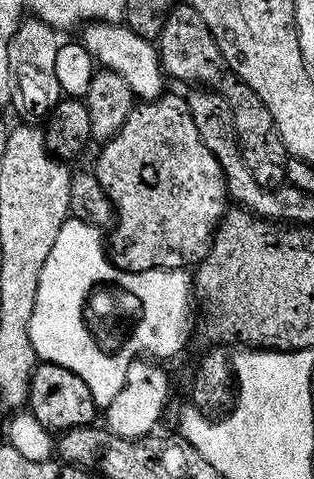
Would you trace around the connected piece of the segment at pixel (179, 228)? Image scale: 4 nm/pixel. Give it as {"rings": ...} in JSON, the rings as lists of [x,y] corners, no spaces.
{"rings":[[[163,93],[157,99],[135,102],[122,127],[110,139],[103,142],[100,149],[102,152],[99,153],[98,160],[92,164],[92,170],[94,176],[100,181],[104,193],[110,199],[111,206],[114,207],[114,221],[112,230],[109,232],[111,233],[110,239],[108,235],[108,255],[113,263],[121,270],[128,271],[160,270],[162,268],[186,269],[191,265],[197,265],[210,248],[210,242],[214,239],[214,231],[218,228],[218,221],[227,210],[228,196],[226,178],[220,169],[220,161],[216,161],[216,157],[208,153],[208,145],[204,145],[202,134],[196,129],[196,121],[192,121],[192,113],[188,109],[185,98],[181,94],[178,96]]]}

